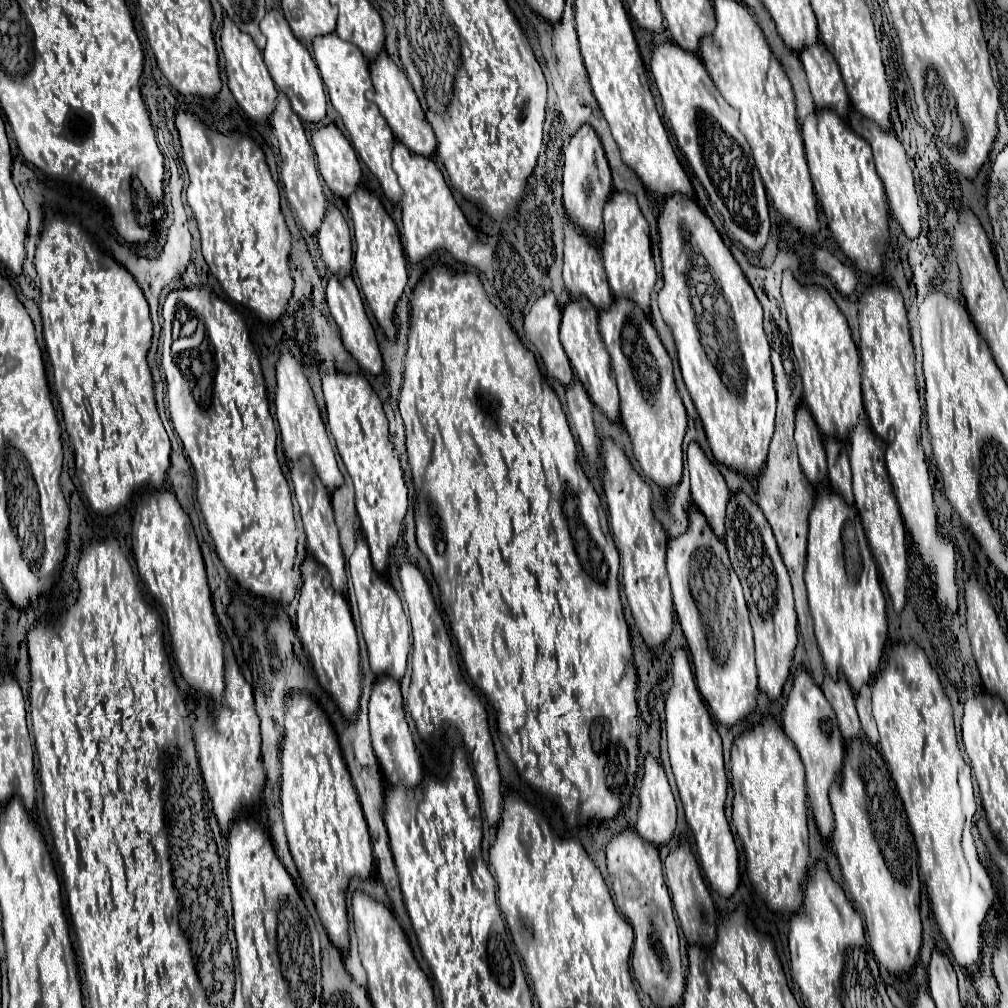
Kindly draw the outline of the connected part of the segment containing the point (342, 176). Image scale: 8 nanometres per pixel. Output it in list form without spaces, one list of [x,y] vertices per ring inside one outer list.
[[[328,124],[312,132],[312,146],[320,174],[328,188],[336,196],[348,198],[356,190],[362,176],[352,144],[344,138],[336,124]]]

